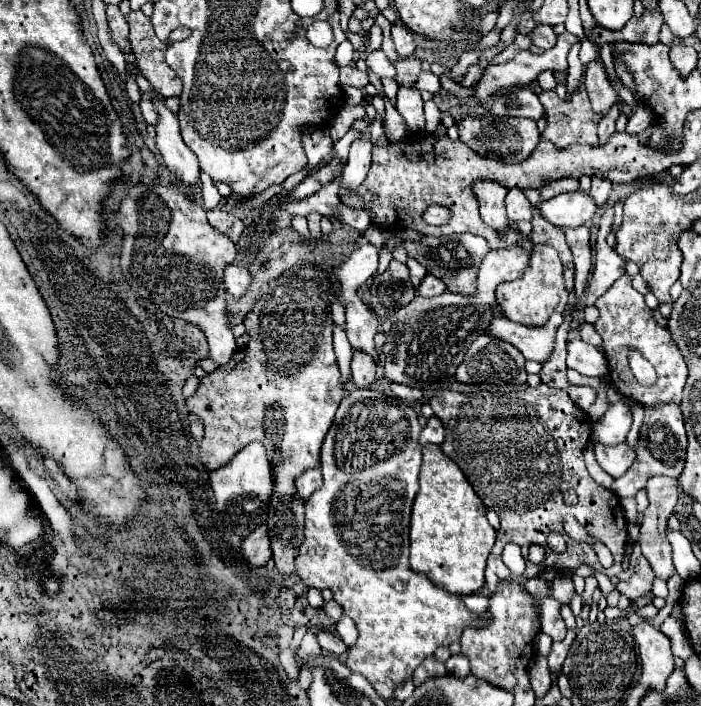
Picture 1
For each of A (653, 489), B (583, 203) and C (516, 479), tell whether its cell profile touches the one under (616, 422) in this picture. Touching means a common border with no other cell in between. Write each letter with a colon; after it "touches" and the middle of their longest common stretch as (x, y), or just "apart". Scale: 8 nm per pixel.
A: apart
B: apart
C: touches (592, 431)

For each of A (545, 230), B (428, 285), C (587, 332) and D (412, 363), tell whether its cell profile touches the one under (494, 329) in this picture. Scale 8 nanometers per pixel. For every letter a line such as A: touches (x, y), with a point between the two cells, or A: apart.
A: apart
B: apart
C: apart
D: touches (488, 324)

